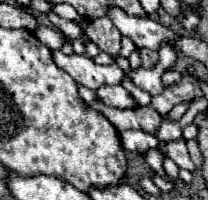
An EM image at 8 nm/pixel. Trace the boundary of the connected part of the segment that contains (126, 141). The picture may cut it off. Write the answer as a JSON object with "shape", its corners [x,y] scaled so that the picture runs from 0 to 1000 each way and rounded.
{"shape":[[[587,655],[577,665],[577,715],[606,755],[644,755],[644,765],[702,765],[712,745],[750,735],[750,685],[702,665],[702,655]]]}

